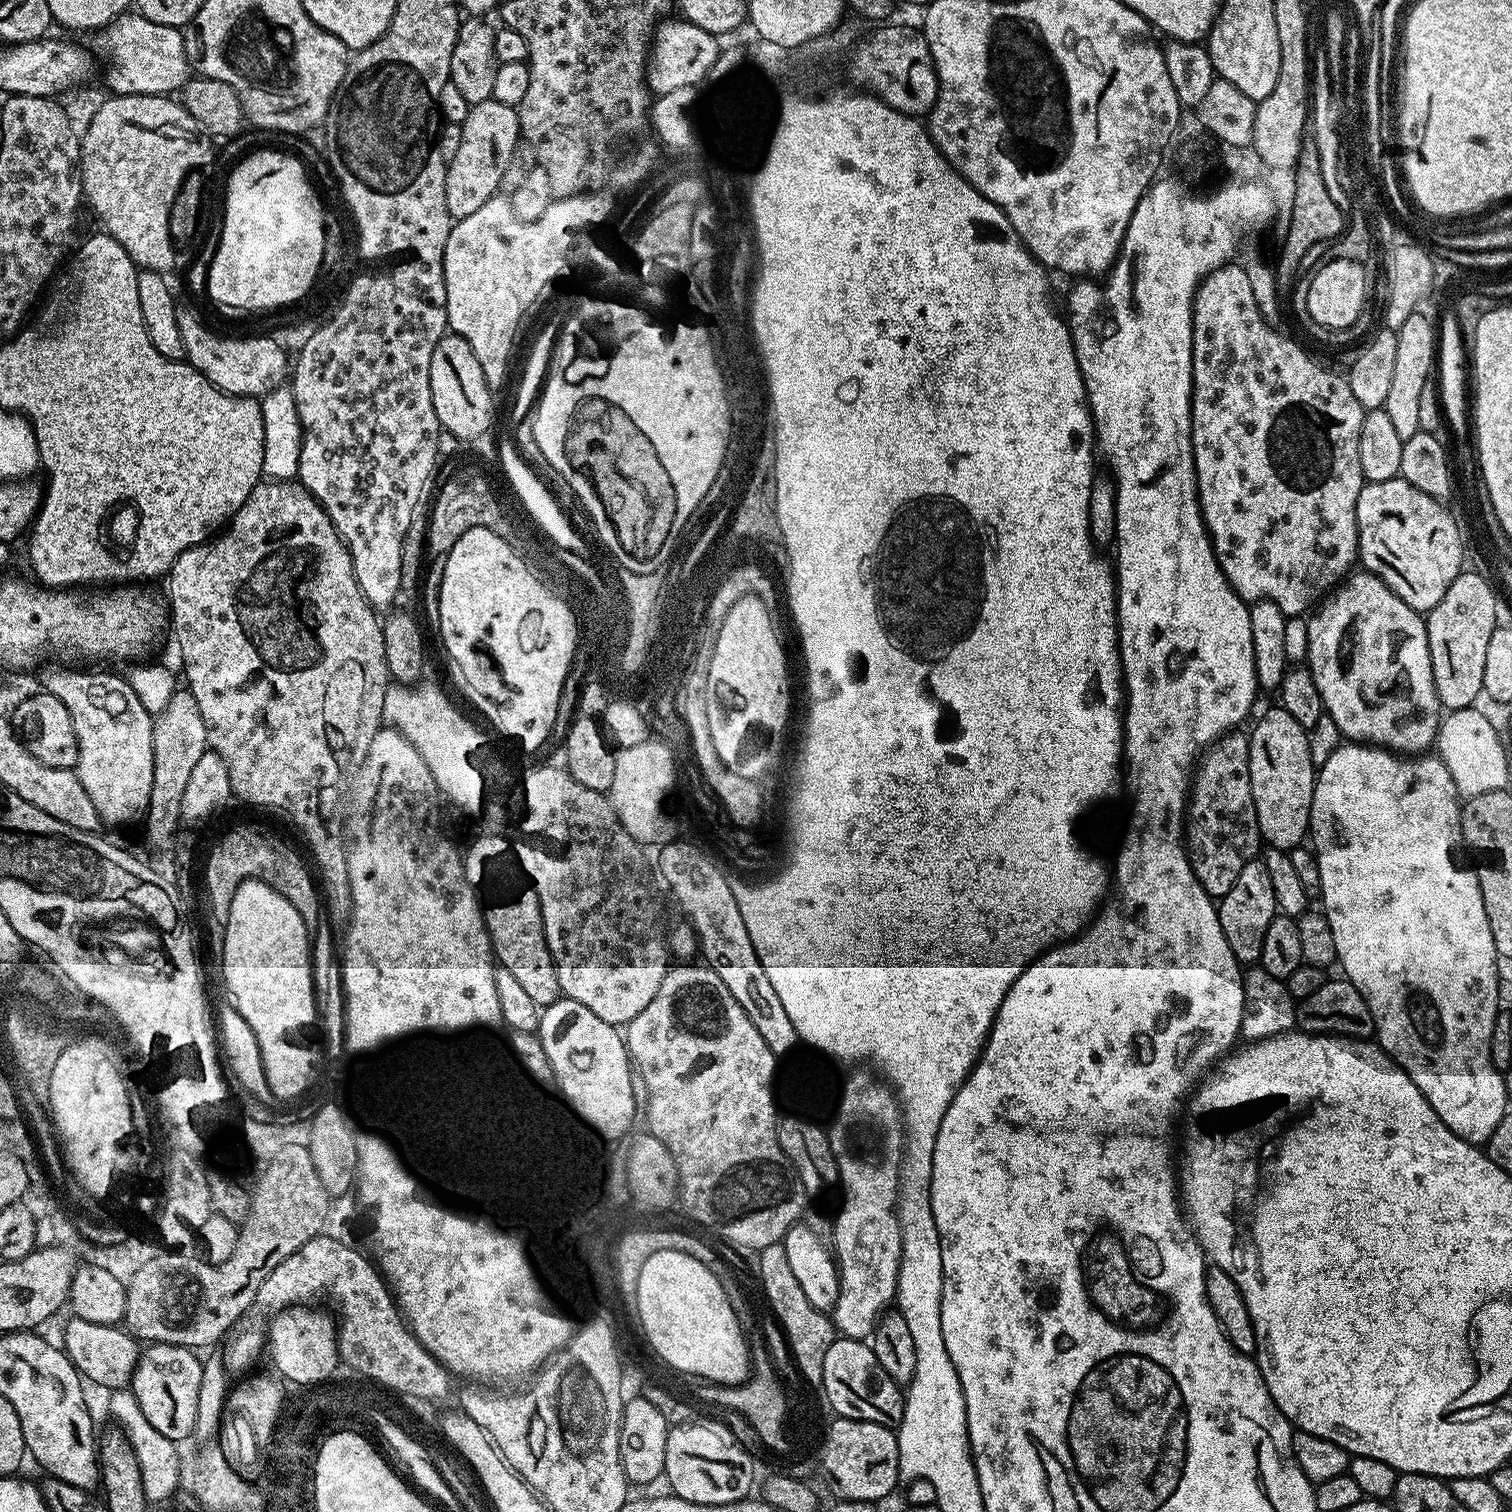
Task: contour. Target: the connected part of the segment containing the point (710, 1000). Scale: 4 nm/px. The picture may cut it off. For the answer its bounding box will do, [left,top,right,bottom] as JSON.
[623,962,810,1250]

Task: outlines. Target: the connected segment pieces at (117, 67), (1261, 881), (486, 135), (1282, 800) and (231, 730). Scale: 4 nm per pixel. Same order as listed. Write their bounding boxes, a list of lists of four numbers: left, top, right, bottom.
[[99,10,190,96],[1218,858,1278,965],[446,99,521,220],[1248,706,1317,850],[166,480,390,926]]

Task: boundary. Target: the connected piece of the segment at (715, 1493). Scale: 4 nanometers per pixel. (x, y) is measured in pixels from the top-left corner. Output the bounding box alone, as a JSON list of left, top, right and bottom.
[664,1420,756,1504]

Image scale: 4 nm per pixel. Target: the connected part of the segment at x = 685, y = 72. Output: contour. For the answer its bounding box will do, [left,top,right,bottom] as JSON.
[646,18,722,94]

